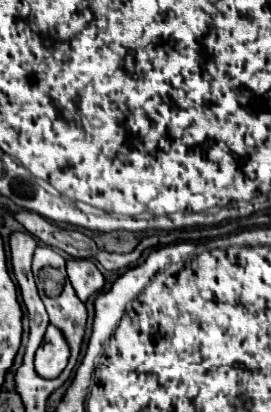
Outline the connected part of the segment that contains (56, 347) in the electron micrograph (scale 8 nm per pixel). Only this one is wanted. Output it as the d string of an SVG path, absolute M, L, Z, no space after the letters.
M50 324L36 352L36 360L34 360L36 372L42 378L56 378L66 368L66 364L68 364L68 342L64 340L60 328Z

